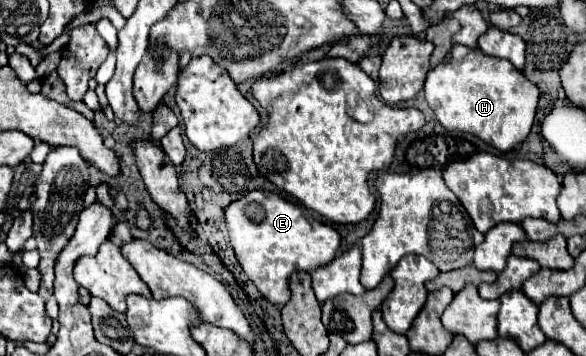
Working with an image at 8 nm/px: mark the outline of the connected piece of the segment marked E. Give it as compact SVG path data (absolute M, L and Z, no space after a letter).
M251 190L243 198L231 202L225 208L225 224L241 268L263 298L279 308L291 294L287 282L289 276L293 272L313 272L315 268L331 262L341 246L341 238L335 228L311 218L303 206L269 190Z

